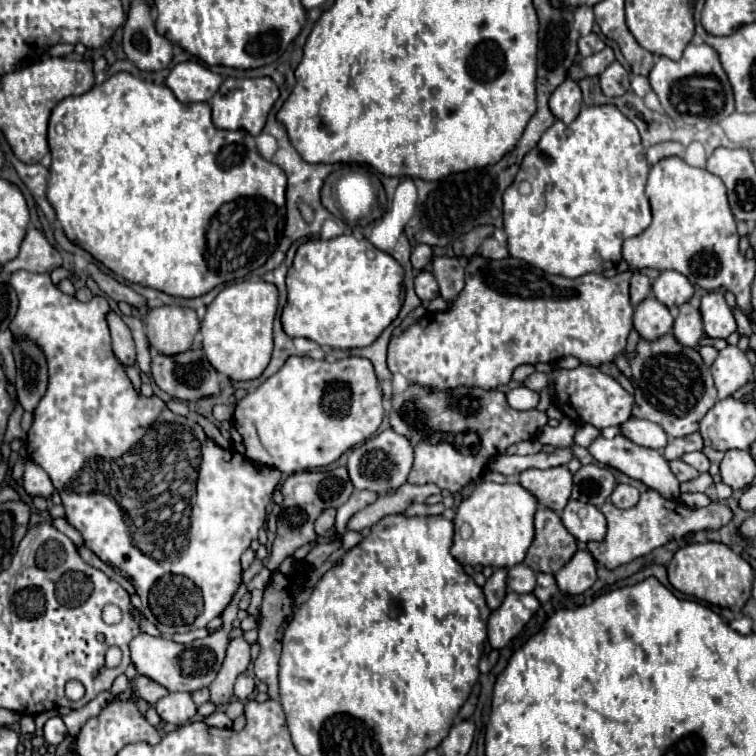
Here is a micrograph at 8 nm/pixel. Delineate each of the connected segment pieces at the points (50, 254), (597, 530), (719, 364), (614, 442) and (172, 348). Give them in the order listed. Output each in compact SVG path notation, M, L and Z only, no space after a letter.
M28 228L22 244L20 254L4 264L4 274L12 274L16 270L28 270L28 272L52 272L62 266L62 256L58 250L44 238L44 234L36 228Z
M570 500L562 512L562 524L580 542L602 540L606 536L606 518L592 504Z
M726 346L724 350L720 350L710 370L714 376L718 398L732 396L752 378L752 366L746 354L738 350L738 346Z
M616 434L614 438L604 438L604 436L598 436L590 446L588 446L590 454L610 466L610 468L616 468L620 472L624 472L626 476L634 478L634 480L640 480L642 484L646 484L648 488L656 490L658 494L662 494L664 498L678 498L680 496L680 482L676 480L676 476L670 472L670 466L668 466L668 460L658 452L658 450L650 450L650 448L642 448L638 444L634 444L632 440L624 438L622 434Z
M160 306L152 308L146 316L150 346L168 356L190 350L198 328L200 320L192 308Z

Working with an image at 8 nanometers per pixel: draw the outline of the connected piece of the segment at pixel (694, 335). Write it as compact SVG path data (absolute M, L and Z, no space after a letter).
M690 302L684 304L684 306L680 306L680 312L678 312L676 320L674 320L672 334L674 334L674 338L676 338L682 346L696 348L696 346L698 346L698 340L700 340L702 334L704 334L702 318L700 318L698 308L694 308Z

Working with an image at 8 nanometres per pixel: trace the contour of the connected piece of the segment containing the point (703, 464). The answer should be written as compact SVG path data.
M690 452L690 454L684 454L684 456L682 456L682 462L694 466L698 472L706 472L708 466L710 466L710 460L708 460L702 452Z

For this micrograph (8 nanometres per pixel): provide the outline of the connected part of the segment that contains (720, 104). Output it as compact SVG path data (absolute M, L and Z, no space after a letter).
M688 44L678 62L670 58L658 58L650 72L650 86L658 94L664 112L678 124L700 124L716 122L722 114L724 118L734 112L734 96L726 72L718 60L718 54L708 44Z

